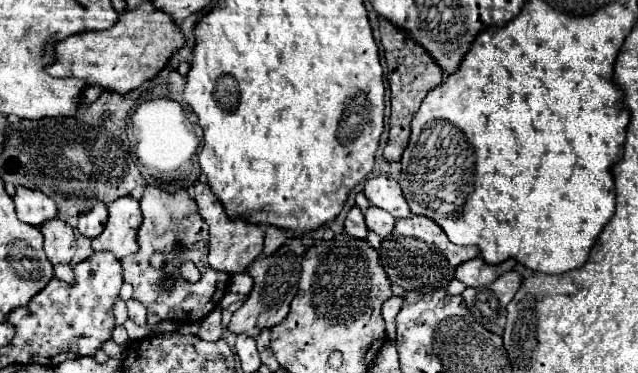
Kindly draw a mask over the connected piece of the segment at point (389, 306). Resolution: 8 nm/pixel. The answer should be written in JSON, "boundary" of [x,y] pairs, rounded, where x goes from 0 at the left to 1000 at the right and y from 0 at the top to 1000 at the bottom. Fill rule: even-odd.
{"boundary":[[[610,799],[603,815],[600,815],[600,858],[603,858],[603,890],[607,890],[607,906],[610,912],[619,912],[619,847],[629,826],[629,799]]]}

